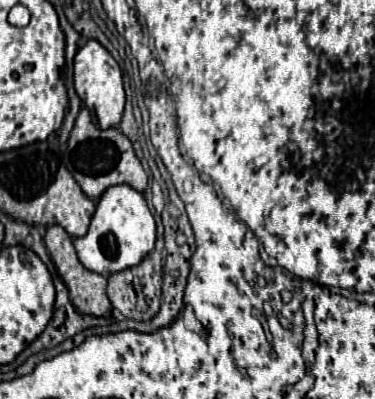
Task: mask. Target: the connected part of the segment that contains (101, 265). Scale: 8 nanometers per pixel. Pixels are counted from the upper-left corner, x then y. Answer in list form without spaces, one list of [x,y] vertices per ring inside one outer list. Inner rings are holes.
[[[116,184],[100,196],[88,232],[76,238],[74,246],[80,262],[88,270],[108,276],[112,272],[120,272],[140,264],[142,258],[146,258],[148,252],[154,248],[154,240],[156,224],[142,192],[134,190],[128,184]]]

